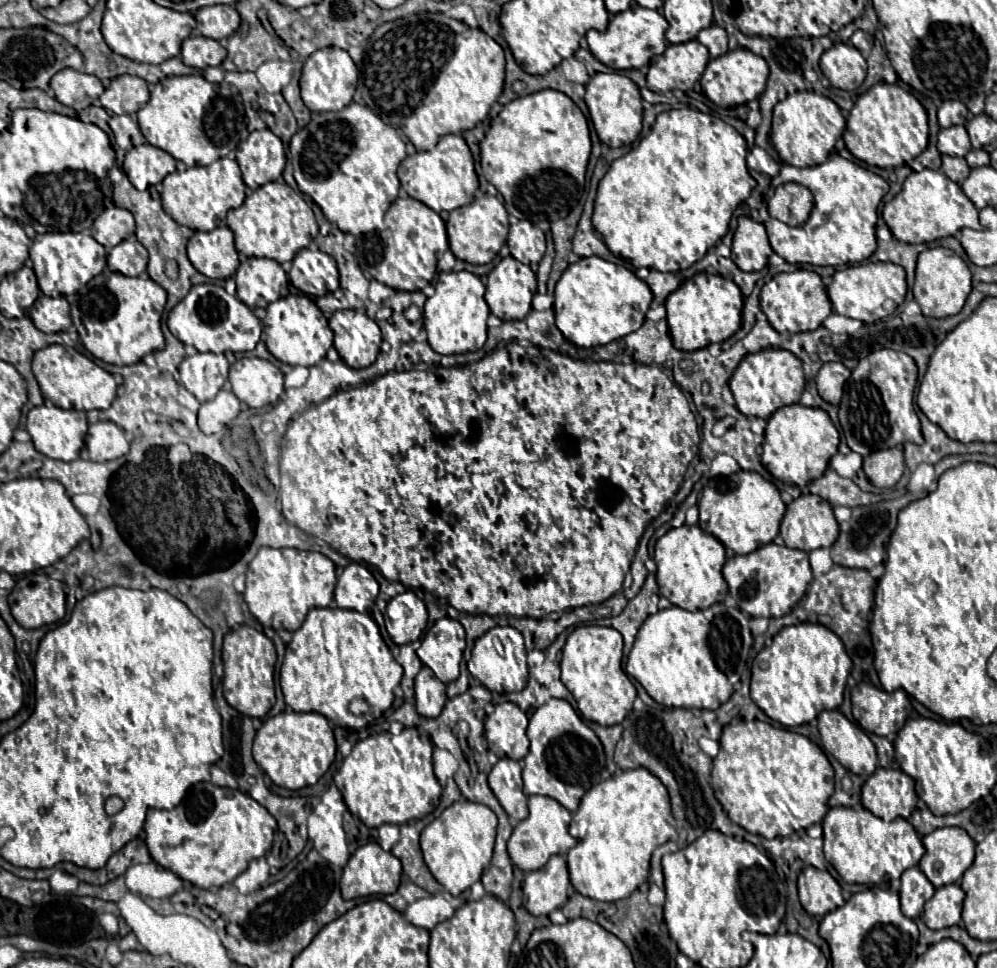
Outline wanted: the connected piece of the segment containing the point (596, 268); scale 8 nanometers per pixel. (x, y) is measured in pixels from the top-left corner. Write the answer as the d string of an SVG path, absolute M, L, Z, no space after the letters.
M599 256L581 258L571 264L557 282L553 304L555 324L569 342L581 348L603 346L639 330L651 302L653 294L649 286L637 278L635 272Z

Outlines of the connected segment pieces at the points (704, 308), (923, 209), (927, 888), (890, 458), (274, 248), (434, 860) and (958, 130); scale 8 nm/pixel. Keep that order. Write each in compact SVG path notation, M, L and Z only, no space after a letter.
M695 274L685 280L675 292L671 292L665 300L669 332L675 348L693 352L699 348L707 348L713 342L725 342L731 338L741 326L741 310L743 310L743 294L737 284L719 274Z
M927 168L921 172L913 172L905 180L903 190L891 202L885 204L883 220L887 222L893 236L907 244L921 244L953 236L961 228L973 228L973 230L981 228L979 212L973 206L973 202L963 194L961 186L949 180L941 170L927 170Z
M915 866L901 874L901 910L907 918L917 918L923 912L923 904L933 896L935 888L927 876Z
M899 446L887 448L887 450L877 450L863 458L863 470L873 486L877 486L877 488L895 486L905 470L903 450Z
M269 182L253 190L239 208L227 212L227 226L235 234L235 248L239 252L255 258L273 258L279 264L291 262L295 252L307 248L315 238L315 232L316 235L319 232L313 210L303 196L279 182Z
M459 800L451 804L449 808L445 808L441 816L435 818L421 832L423 858L433 878L453 896L459 896L463 890L479 882L483 872L491 864L493 846L495 846L495 830L497 830L497 816L485 804Z
M951 126L951 128L939 130L937 148L941 154L947 154L947 156L965 156L971 150L971 142L965 126Z

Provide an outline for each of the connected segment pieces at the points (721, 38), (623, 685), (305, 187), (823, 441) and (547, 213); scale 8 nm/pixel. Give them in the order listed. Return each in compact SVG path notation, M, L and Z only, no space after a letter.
M711 24L703 32L699 32L697 40L703 46L707 46L711 58L717 58L717 56L721 56L721 54L725 54L729 50L727 48L727 32L721 26L717 26L717 24Z
M577 626L565 646L563 646L563 660L561 660L561 680L567 690L575 696L577 708L581 714L597 722L601 726L621 724L625 716L631 712L635 701L635 686L627 678L621 668L623 660L623 638L615 628L605 626Z
M355 102L339 112L313 114L311 122L291 140L293 176L299 190L315 200L329 222L353 236L385 230L383 216L397 198L397 166L405 158L405 142L399 132Z
M791 404L779 408L767 422L761 462L781 482L797 484L805 488L811 480L817 480L829 468L829 460L837 454L839 432L833 426L829 414L821 408L807 408Z
M543 90L503 106L481 142L481 168L505 198L511 216L539 224L545 218L549 222L565 218L579 202L589 154L591 138L583 112L563 92Z

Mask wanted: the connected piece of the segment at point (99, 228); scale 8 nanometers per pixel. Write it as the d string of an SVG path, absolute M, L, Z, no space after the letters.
M117 206L105 210L99 216L99 220L95 220L91 226L91 236L105 248L113 248L133 234L135 234L133 214L125 208L117 208Z

